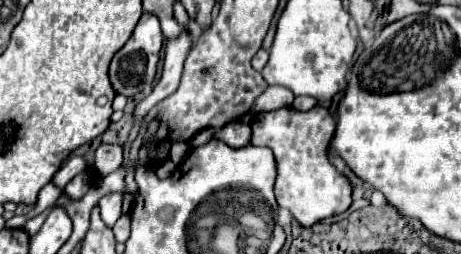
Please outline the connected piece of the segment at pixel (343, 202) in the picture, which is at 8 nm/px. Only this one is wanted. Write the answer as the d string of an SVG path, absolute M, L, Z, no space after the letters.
M314 106L308 112L282 108L268 114L256 114L250 128L250 144L268 146L274 152L278 168L274 192L278 206L288 208L302 226L312 226L322 218L348 210L348 206L352 204L352 184L328 160L328 148L336 124L326 108Z

